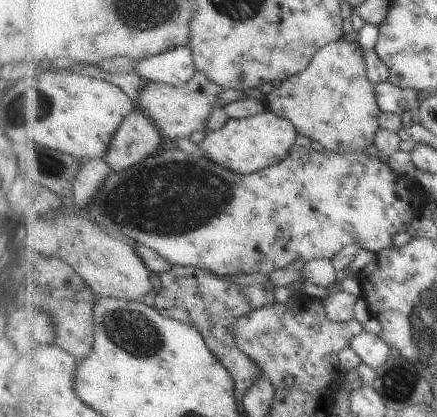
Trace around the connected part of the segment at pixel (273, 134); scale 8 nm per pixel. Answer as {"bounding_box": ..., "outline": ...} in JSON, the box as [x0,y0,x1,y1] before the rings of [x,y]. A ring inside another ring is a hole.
{"bounding_box":[201,111,300,175],"outline":[[[266,111],[255,117],[229,119],[225,127],[201,137],[204,155],[242,175],[251,175],[284,162],[292,153],[300,131],[290,119]]]}

